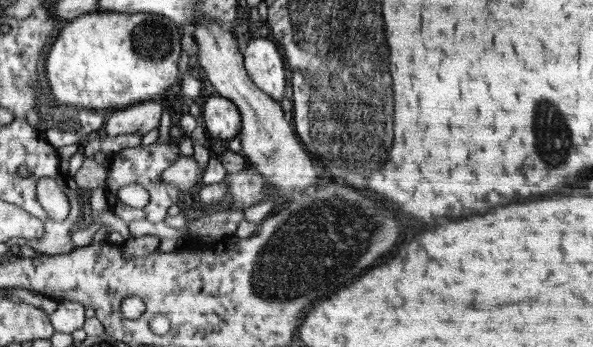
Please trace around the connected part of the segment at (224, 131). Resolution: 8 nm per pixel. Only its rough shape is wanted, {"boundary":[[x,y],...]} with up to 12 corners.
{"boundary":[[212,96],[201,109],[209,141],[241,134],[232,100]]}

